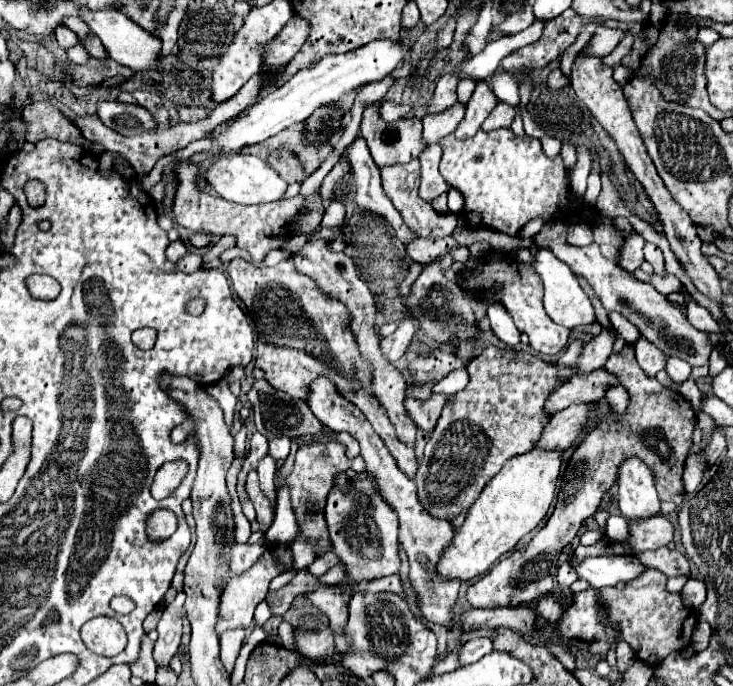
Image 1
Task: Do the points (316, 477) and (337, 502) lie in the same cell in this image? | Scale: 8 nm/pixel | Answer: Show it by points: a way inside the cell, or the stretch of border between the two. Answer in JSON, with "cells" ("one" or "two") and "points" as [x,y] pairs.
{"cells":"two","points":[[331,551],[331,540],[329,539],[327,524],[325,521],[325,505],[328,494],[332,491],[333,487]]}

